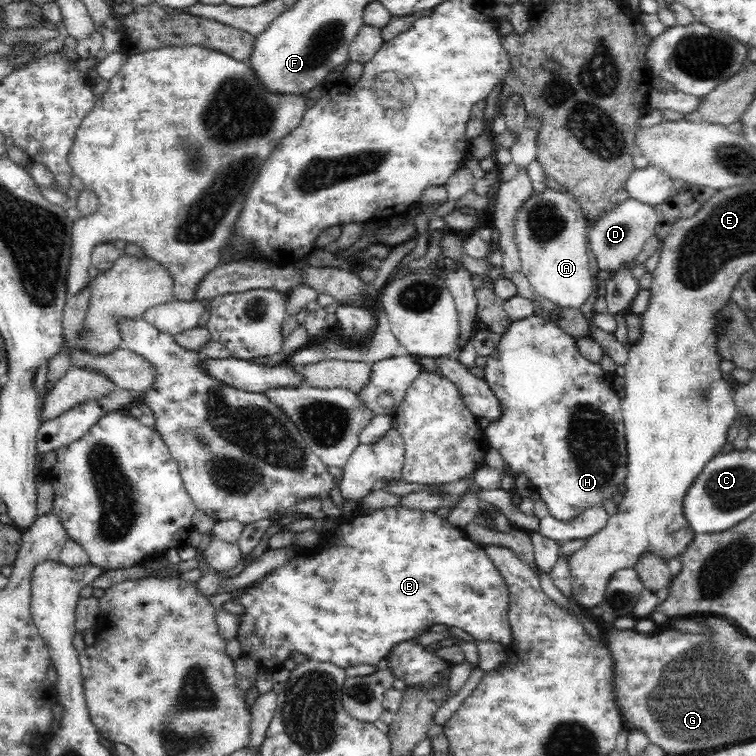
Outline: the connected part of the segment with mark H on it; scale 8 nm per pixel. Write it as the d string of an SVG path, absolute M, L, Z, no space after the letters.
M530 315L525 319L513 321L507 331L501 334L500 346L496 351L487 357L485 365L485 375L483 379L492 389L498 403L500 403L500 416L498 420L492 420L484 431L486 441L489 446L496 448L505 460L507 466L514 472L524 474L529 482L531 482L538 498L546 504L548 512L554 518L562 521L570 521L576 515L582 514L589 507L596 505L603 506L605 500L611 499L614 492L618 490L620 484L624 484L627 475L627 440L625 439L625 426L623 423L623 412L621 409L622 399L616 395L613 390L612 381L609 374L602 370L598 363L590 366L590 361L584 358L577 350L577 343L573 336L562 330L562 327L556 326L554 323L548 323L539 315Z

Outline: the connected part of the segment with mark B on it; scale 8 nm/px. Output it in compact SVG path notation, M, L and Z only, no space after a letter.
M398 505L396 508L386 508L386 510L379 509L378 512L372 512L372 514L360 514L356 518L352 516L352 520L340 520L340 526L334 536L340 540L338 546L324 548L316 556L308 556L308 558L298 556L290 564L286 564L286 566L274 570L272 574L268 574L266 578L262 578L258 582L258 590L252 588L238 600L242 606L246 606L246 612L240 618L240 628L238 628L236 636L243 648L241 656L260 662L262 668L278 668L286 658L290 658L290 654L294 650L302 652L310 661L330 662L332 665L344 669L349 666L358 666L358 664L378 664L384 656L391 653L398 643L410 641L410 638L430 631L432 624L461 628L470 634L476 643L490 641L505 647L510 644L512 630L510 630L508 623L509 591L501 575L493 566L489 556L486 555L484 547L472 543L462 528L453 527L446 518L440 517L435 511L408 510L402 505Z

